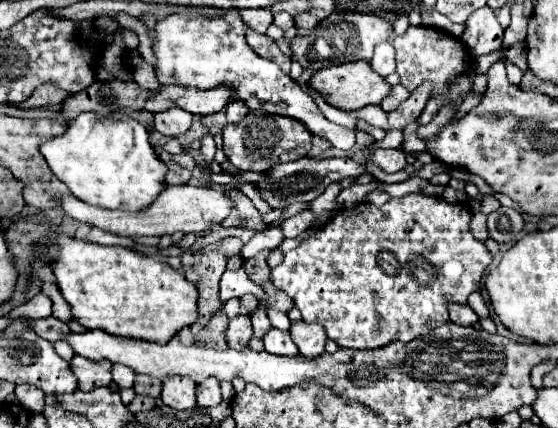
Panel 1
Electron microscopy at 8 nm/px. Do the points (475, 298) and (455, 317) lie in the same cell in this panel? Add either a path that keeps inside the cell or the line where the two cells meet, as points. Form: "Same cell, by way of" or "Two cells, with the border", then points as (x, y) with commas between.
Two cells, with the border (468, 304), (479, 315), (479, 319)

